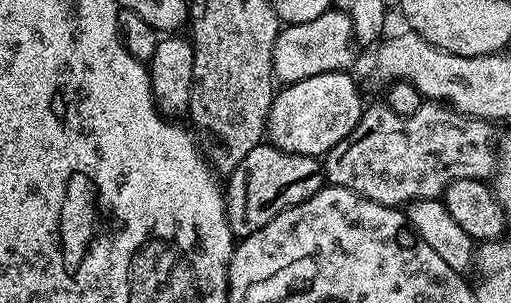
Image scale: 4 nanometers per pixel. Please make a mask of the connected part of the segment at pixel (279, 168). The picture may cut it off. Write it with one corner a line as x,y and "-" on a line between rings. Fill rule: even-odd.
272,144
251,148
251,152
239,160
223,186
225,218
229,221
234,239
240,240
259,232
259,228
271,224
271,220
287,208
303,204
303,200
315,196
315,192
319,192
324,185
325,171
320,157
283,152

